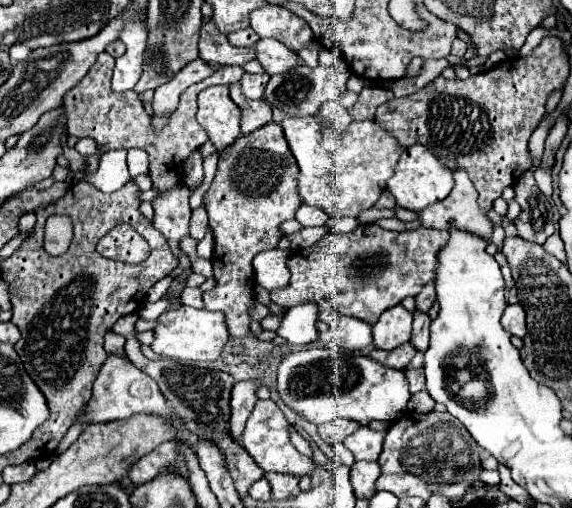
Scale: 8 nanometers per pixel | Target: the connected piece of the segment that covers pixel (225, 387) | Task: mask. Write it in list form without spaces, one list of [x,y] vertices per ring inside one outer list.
[[[126,315],[124,319],[118,319],[112,327],[112,331],[126,337],[124,351],[126,351],[128,359],[140,371],[144,371],[146,375],[150,375],[158,383],[160,393],[166,397],[166,401],[172,407],[176,421],[180,425],[184,425],[188,431],[192,431],[198,437],[212,439],[214,443],[218,443],[218,433],[228,433],[228,399],[230,399],[230,389],[234,385],[234,379],[228,373],[222,373],[222,371],[188,367],[188,365],[182,365],[182,363],[172,361],[172,359],[158,359],[158,361],[146,359],[142,355],[140,347],[136,345],[136,339],[134,339],[136,319],[138,319],[138,315]]]

